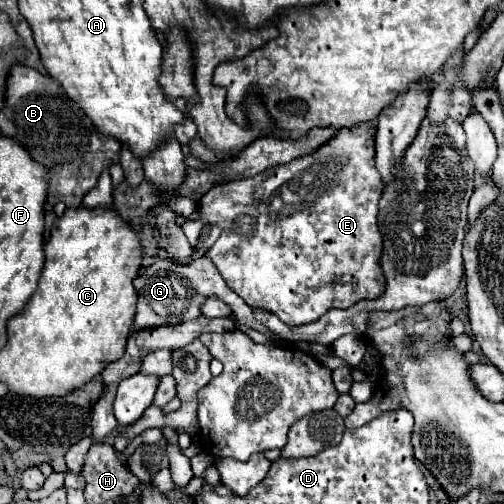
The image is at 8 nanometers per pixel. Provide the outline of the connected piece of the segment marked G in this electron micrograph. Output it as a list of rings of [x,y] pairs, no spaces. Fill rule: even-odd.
[[[207,256],[191,260],[189,264],[177,264],[177,262],[167,260],[167,258],[157,258],[157,262],[151,268],[141,270],[141,274],[135,280],[135,288],[139,292],[137,314],[135,314],[135,328],[137,330],[165,326],[165,324],[175,326],[175,324],[195,320],[201,316],[201,312],[199,312],[201,300],[205,300],[209,296],[217,296],[217,298],[225,300],[225,304],[229,304],[229,308],[233,310],[235,318],[239,318],[249,328],[255,328],[255,324],[257,324],[253,310],[231,288],[227,288],[225,280],[221,278],[215,264]],[[157,312],[165,312],[165,314],[157,314]]]

